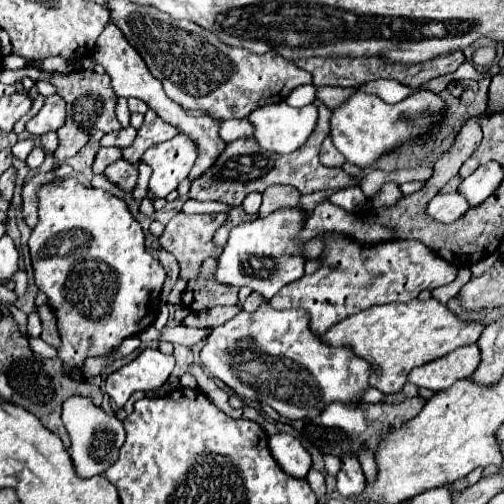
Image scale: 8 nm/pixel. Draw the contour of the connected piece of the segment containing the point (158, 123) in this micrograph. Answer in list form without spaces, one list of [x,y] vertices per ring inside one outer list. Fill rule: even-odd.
[[[149,109],[149,111],[145,113],[145,123],[143,123],[143,127],[139,129],[137,139],[135,139],[127,149],[123,149],[123,157],[125,157],[127,161],[131,161],[131,163],[137,163],[137,161],[141,159],[141,155],[143,155],[149,147],[153,147],[153,145],[157,145],[157,143],[163,143],[163,141],[167,141],[167,139],[173,139],[177,133],[179,133],[177,127],[169,127],[169,123],[163,123],[163,119],[159,119],[159,117],[155,115],[155,111]]]

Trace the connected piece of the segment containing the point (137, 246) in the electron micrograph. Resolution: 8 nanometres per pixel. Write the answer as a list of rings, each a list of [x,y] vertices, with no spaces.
[[[73,177],[45,185],[39,191],[39,223],[31,231],[29,249],[35,283],[49,297],[49,305],[57,317],[61,335],[59,359],[65,365],[65,373],[71,373],[73,367],[83,369],[83,361],[87,357],[107,355],[125,337],[139,335],[155,321],[161,303],[159,293],[165,281],[165,269],[145,251],[143,229],[121,197],[105,189],[85,187]]]

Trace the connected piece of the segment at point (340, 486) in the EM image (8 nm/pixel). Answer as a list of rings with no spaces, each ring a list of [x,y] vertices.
[[[345,455],[343,457],[343,467],[337,475],[337,491],[345,499],[351,499],[351,497],[357,497],[365,489],[365,485],[367,485],[367,479],[361,471],[359,461],[353,455]]]

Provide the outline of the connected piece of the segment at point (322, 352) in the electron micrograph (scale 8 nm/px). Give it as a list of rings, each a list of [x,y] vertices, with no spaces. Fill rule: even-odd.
[[[265,299],[257,307],[257,311],[253,313],[241,311],[237,317],[215,327],[207,337],[205,347],[201,349],[201,363],[213,377],[221,379],[239,397],[257,403],[265,397],[265,403],[287,419],[317,419],[321,411],[331,403],[345,403],[345,405],[359,407],[363,391],[371,387],[369,385],[371,363],[367,363],[363,357],[357,357],[351,347],[331,347],[321,337],[313,335],[309,327],[309,319],[311,317],[303,309],[277,311]]]

